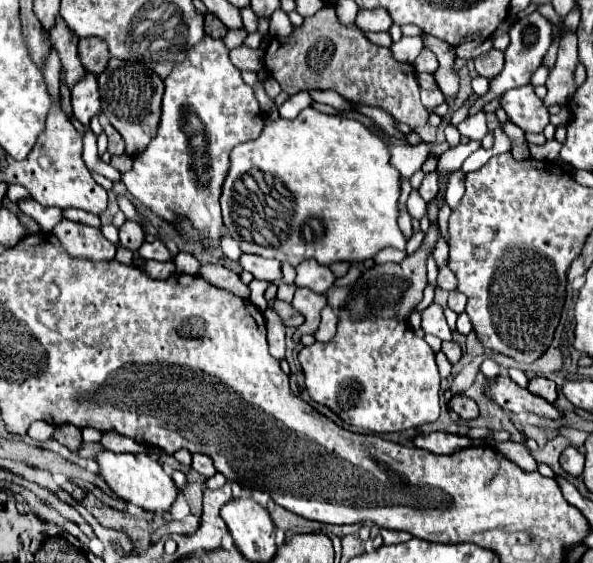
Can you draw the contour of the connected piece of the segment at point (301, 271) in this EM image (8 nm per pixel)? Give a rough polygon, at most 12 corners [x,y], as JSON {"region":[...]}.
{"region":[[318,261],[296,267],[296,285],[326,293],[336,277]]}

